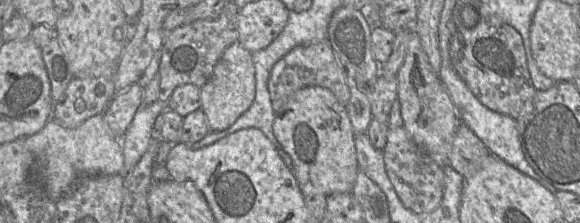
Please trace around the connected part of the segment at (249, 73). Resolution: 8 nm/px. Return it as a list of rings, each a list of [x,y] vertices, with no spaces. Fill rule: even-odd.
[[[237,41],[224,51],[211,78],[200,88],[201,110],[206,116],[209,132],[223,131],[232,126],[250,108],[255,95],[256,76],[252,52]]]

